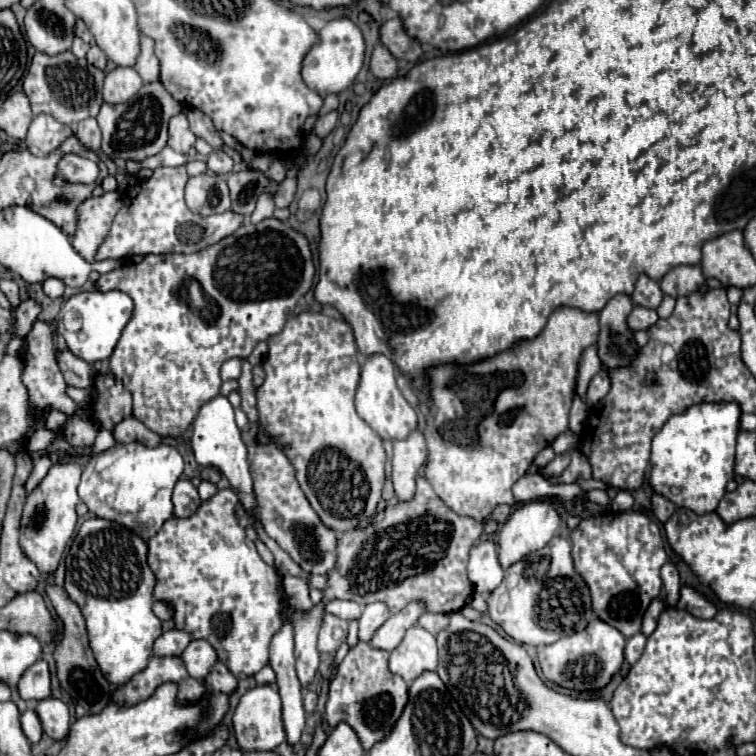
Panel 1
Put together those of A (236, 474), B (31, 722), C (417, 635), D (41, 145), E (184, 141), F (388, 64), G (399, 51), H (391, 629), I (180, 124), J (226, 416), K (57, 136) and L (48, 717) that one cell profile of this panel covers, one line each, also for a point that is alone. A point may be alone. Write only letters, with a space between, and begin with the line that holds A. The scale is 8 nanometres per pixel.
A J
B
C
D K
E I
F
G
H
L

